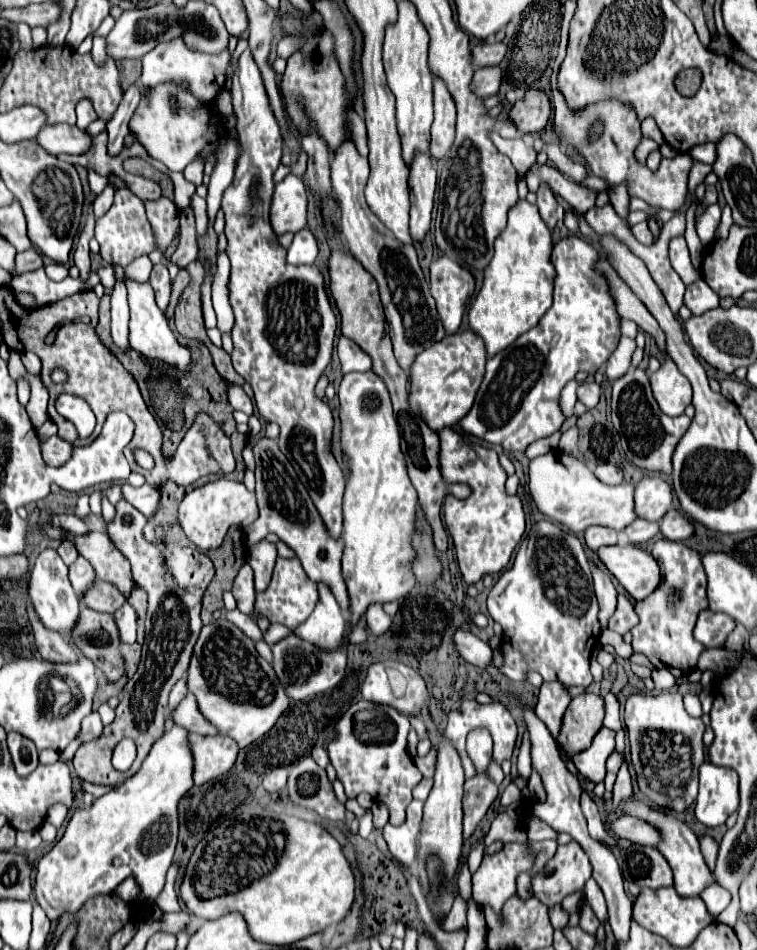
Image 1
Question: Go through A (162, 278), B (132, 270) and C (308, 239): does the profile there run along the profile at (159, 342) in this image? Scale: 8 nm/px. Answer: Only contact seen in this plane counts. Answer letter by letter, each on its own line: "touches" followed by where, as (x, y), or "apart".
A: touches (154, 292)
B: touches (136, 280)
C: apart

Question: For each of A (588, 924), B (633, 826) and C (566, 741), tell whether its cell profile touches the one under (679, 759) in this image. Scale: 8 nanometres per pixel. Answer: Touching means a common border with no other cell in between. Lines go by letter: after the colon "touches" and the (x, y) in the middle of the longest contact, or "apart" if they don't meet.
A: apart
B: apart
C: apart

